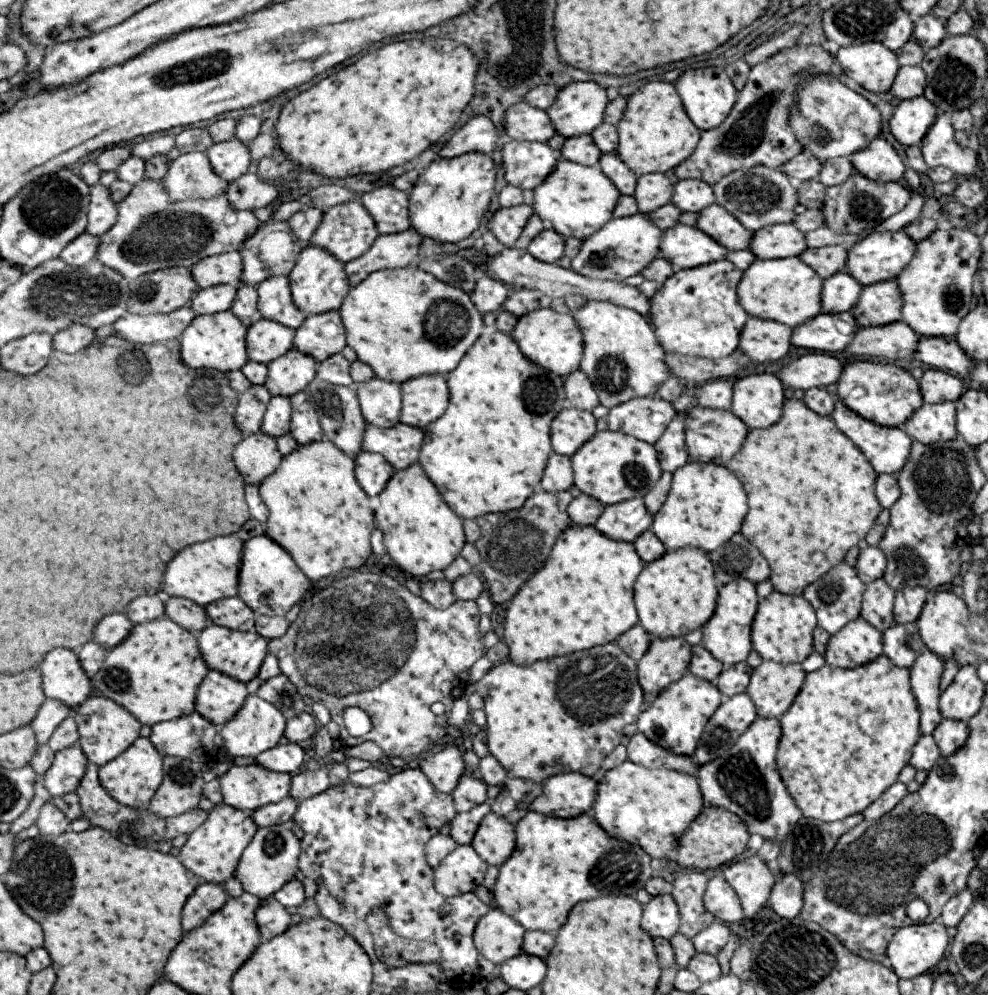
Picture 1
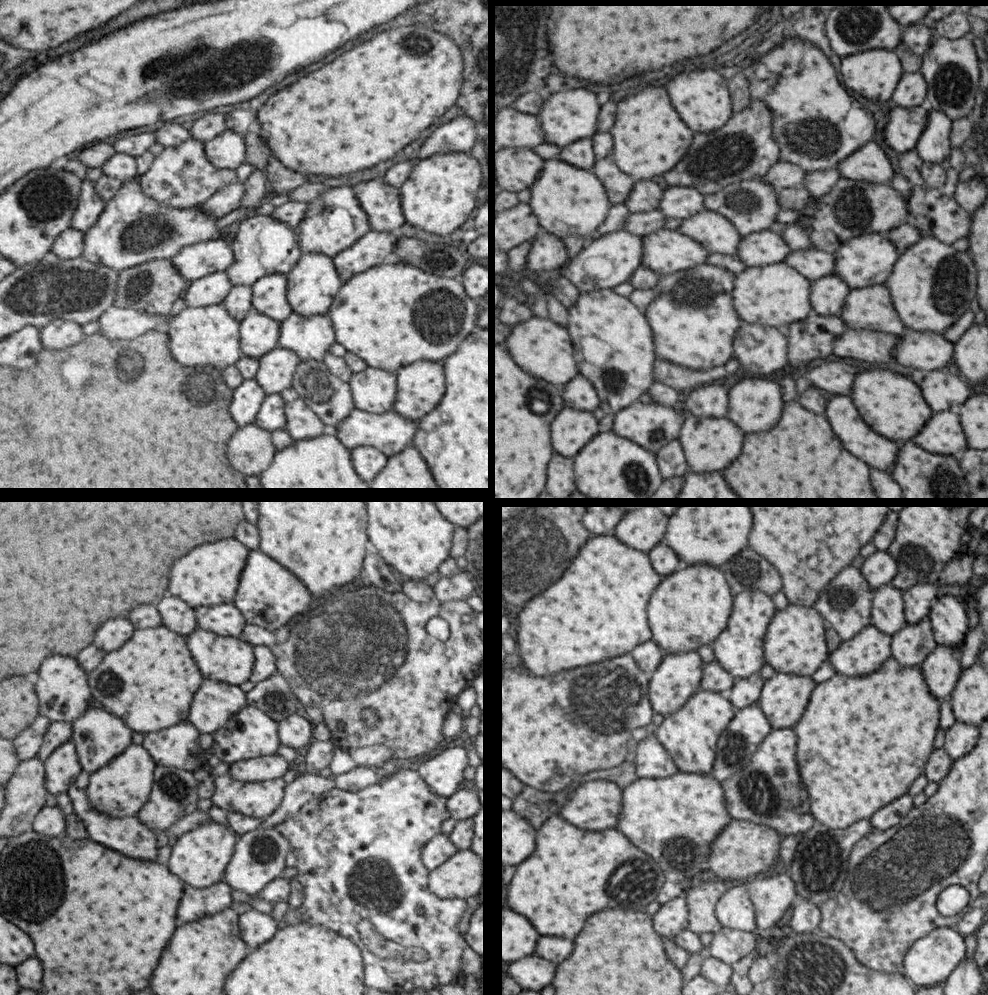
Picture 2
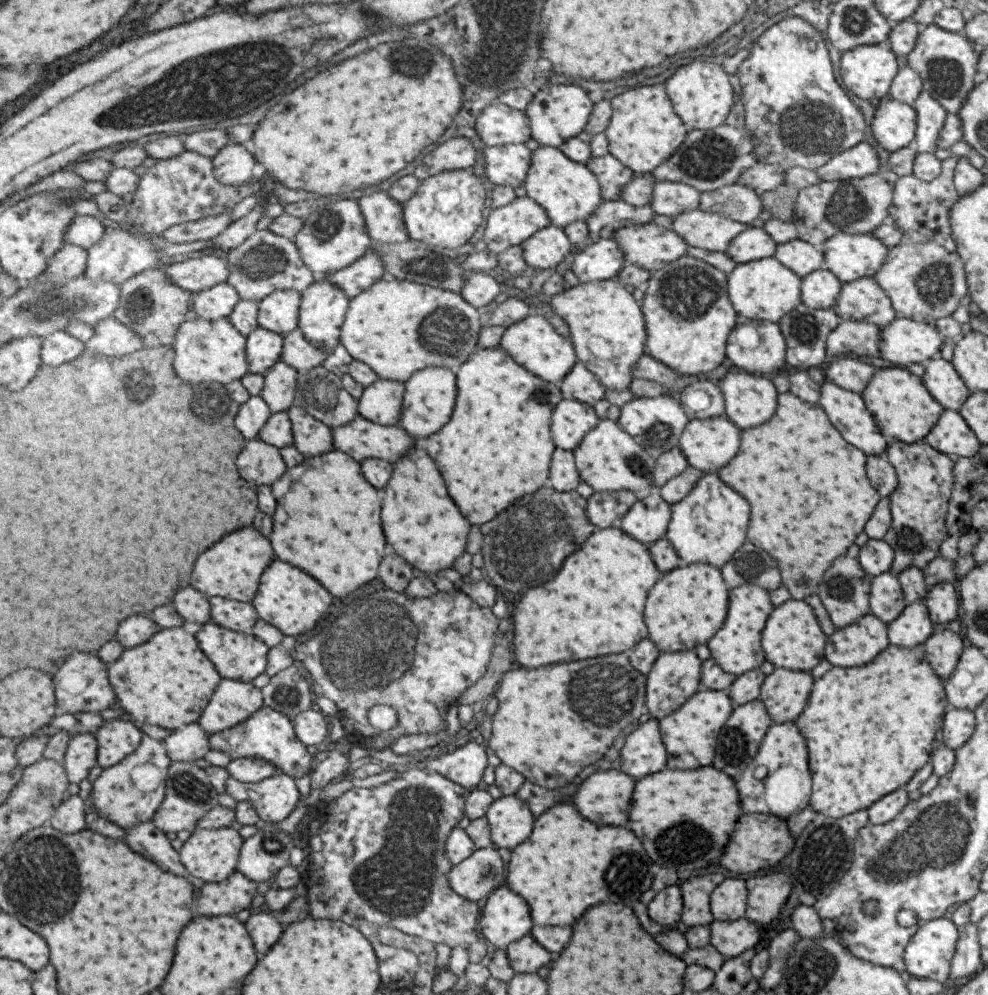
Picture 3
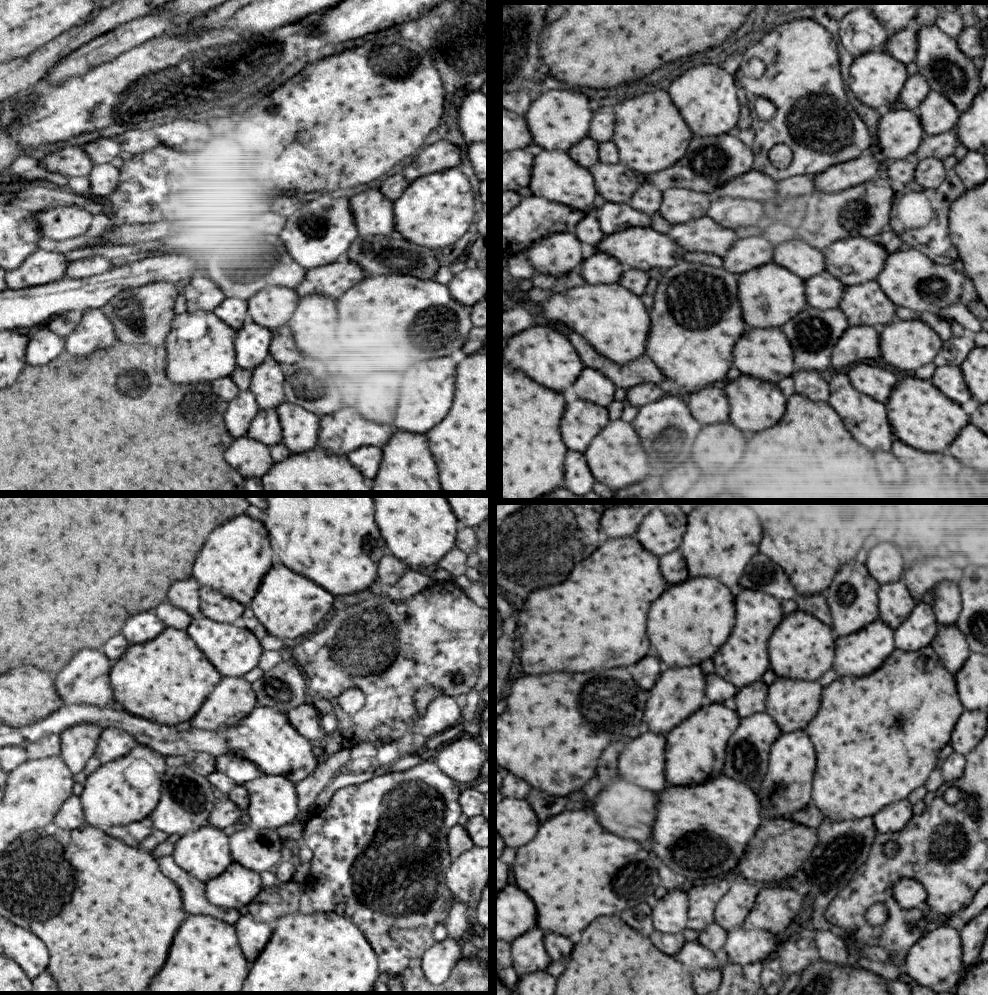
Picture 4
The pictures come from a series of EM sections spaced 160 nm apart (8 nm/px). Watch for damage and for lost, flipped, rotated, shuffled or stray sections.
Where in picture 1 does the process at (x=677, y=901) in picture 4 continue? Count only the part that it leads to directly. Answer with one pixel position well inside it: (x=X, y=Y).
(x=660, y=918)

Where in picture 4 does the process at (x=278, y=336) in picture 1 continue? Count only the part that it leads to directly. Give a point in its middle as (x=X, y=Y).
(x=254, y=342)

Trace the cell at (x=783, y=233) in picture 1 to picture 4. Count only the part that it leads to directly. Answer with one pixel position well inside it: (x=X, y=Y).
(x=747, y=253)

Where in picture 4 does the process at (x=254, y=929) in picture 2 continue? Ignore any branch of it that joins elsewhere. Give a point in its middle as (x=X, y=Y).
(x=255, y=937)

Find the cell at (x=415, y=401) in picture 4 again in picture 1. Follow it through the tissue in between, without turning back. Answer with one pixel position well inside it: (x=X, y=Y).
(x=425, y=399)

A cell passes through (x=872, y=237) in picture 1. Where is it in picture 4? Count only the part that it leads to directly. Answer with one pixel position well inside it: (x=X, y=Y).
(x=854, y=260)

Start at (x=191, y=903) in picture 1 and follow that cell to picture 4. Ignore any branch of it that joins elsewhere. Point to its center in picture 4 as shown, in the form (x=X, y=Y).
(x=240, y=886)

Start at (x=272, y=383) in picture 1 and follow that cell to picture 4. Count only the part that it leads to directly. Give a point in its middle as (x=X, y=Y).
(x=270, y=383)

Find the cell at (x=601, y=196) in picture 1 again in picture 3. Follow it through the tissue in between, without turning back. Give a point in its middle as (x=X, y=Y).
(x=570, y=191)

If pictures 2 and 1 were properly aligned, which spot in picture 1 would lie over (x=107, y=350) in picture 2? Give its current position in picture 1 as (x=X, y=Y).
(x=113, y=360)

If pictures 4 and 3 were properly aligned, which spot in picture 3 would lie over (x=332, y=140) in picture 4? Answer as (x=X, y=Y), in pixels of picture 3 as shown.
(x=340, y=148)

